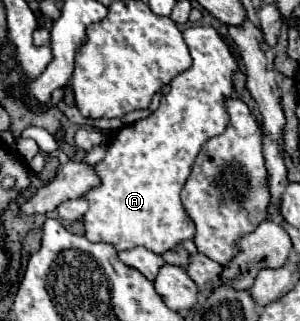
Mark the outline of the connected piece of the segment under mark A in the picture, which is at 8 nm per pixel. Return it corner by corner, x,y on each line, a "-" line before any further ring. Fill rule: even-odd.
189,27
183,37
193,65
171,81
171,91
163,95
157,111
115,135
105,159
97,163
101,187
85,195
89,211
83,223
89,241
111,243
117,251
143,245
165,253
195,237
195,223
183,209
179,193
201,145
225,131
229,123
225,99
233,95
231,77
237,71
237,61
213,27

